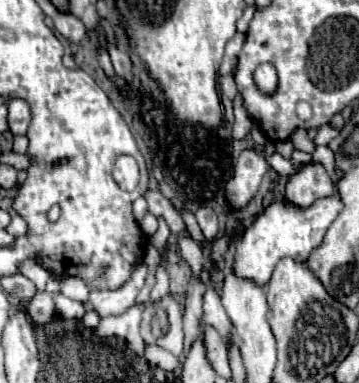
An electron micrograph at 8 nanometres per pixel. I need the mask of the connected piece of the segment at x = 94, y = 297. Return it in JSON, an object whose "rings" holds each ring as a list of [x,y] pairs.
{"rings":[[[139,264],[137,270],[133,272],[133,278],[121,286],[121,290],[93,290],[89,294],[89,300],[85,302],[85,310],[97,312],[101,318],[105,316],[119,316],[125,310],[129,310],[135,304],[135,298],[139,290],[143,288],[147,276],[147,266]]]}

